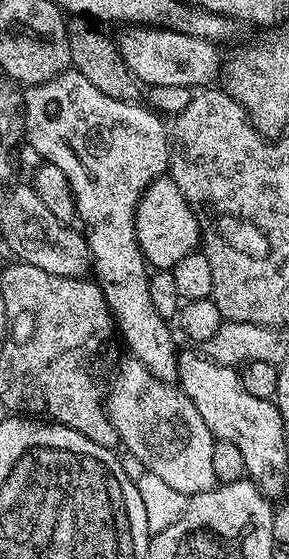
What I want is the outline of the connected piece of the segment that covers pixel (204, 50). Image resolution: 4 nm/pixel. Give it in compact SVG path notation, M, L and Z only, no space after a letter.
M130 26L116 43L134 79L146 86L184 86L191 90L210 86L219 79L224 63L219 45L157 26Z

